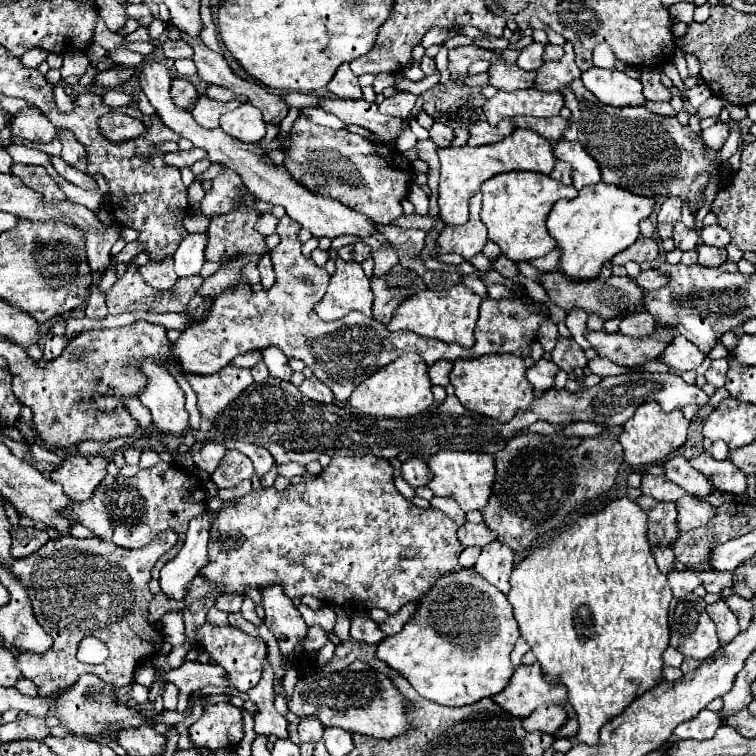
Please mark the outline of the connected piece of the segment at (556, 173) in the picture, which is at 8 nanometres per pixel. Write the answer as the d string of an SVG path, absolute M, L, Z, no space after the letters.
M557 162L555 168L553 168L553 172L551 172L549 176L551 176L551 178L557 178L557 180L563 182L563 184L571 184L571 168L569 168L569 164L565 164L565 162Z

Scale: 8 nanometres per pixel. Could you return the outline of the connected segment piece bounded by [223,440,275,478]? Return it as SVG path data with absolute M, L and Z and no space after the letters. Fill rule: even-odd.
M225 440L223 446L225 446L227 450L239 450L239 452L243 452L243 454L247 454L247 456L253 460L253 464L255 464L255 476L257 476L257 478L263 478L263 476L271 470L271 466L275 464L273 456L271 456L265 448L261 448L261 446L243 444L243 442L235 442L235 440Z

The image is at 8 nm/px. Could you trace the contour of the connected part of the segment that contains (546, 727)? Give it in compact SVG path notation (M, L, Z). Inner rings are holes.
M543 704L541 708L537 708L531 716L527 716L523 720L523 728L527 732L545 732L545 734L555 734L563 722L565 722L567 714L561 706L555 706L555 704Z

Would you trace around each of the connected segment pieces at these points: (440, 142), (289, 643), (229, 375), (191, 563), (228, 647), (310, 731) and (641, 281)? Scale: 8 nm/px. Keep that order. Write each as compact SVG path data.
M435 122L435 124L429 128L429 138L431 138L439 148L445 148L445 146L449 146L449 142L453 140L453 132L451 132L449 126Z
M273 584L259 588L265 610L265 624L275 634L281 652L293 652L297 640L303 642L307 634L307 624L297 612L291 598L285 596L283 586Z
M231 364L213 376L185 376L185 378L197 392L201 414L209 420L213 420L217 412L215 404L207 404L207 398L221 398L221 410L223 410L229 402L237 398L237 394L241 394L253 382L253 376L247 368L237 368Z
M205 510L201 516L193 518L189 522L187 538L179 554L169 560L161 570L161 590L175 600L183 600L189 582L199 574L199 570L205 566L207 558L207 542L209 542L209 510Z
M205 622L201 628L197 628L197 646L205 650L211 656L211 660L215 660L225 670L231 686L237 688L239 692L247 692L261 680L263 660L267 654L267 644L263 640L251 638L249 634L235 626L213 626Z
M301 720L299 722L299 736L301 742L319 742L323 738L323 726L317 724L317 720Z
M653 268L651 270L645 270L641 272L637 278L635 278L637 286L641 286L643 290L657 290L661 288L663 284L667 284L667 276L661 276L661 272L655 272Z

